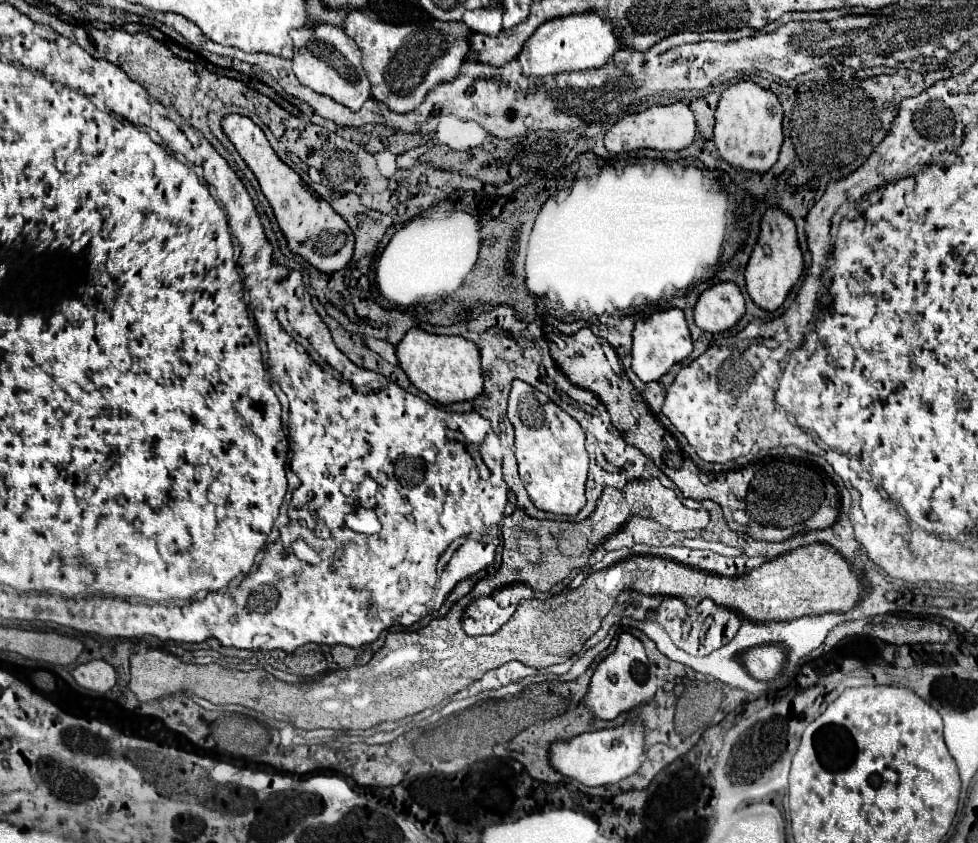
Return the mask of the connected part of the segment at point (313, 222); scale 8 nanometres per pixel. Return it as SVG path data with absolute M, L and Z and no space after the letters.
M226 114L220 126L222 132L228 136L228 140L234 144L234 148L238 150L238 154L242 156L242 160L254 172L262 194L266 196L266 200L274 210L278 226L286 236L288 248L294 254L300 254L320 272L332 274L342 270L352 260L354 252L354 234L350 232L342 216L338 216L326 200L322 200L316 192L312 192L304 184L304 180L276 156L260 126L256 126L250 118L242 114Z

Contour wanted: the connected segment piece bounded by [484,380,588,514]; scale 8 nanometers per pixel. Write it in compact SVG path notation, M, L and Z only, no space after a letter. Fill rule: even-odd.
M522 380L512 382L512 392L508 398L508 420L514 426L514 433L488 434L484 444L484 458L487 447L504 445L504 458L507 449L512 449L515 456L516 446L516 462L520 472L518 477L524 482L532 504L538 510L552 514L578 514L586 504L584 484L588 478L588 452L584 448L584 432L580 424L562 408L558 408L546 394Z

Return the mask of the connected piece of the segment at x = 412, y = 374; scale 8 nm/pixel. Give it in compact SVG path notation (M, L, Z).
M412 328L396 346L396 356L410 382L440 404L466 402L482 394L484 380L480 370L480 350L460 334L436 336L420 328Z

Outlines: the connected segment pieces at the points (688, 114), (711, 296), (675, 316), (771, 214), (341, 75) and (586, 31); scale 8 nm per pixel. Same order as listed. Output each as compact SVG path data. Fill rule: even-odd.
M676 102L670 106L650 106L644 112L628 114L620 122L616 122L606 134L604 134L604 146L610 154L622 154L630 150L640 148L652 148L652 150L684 150L692 144L696 132L696 122L692 110L684 102Z
M718 282L706 288L694 306L694 322L706 332L724 332L744 314L744 296L734 282Z
M668 308L662 312L652 314L646 322L636 322L632 330L632 370L638 374L644 382L660 380L662 374L666 374L676 362L684 360L692 352L692 340L690 330L684 318L684 312L680 308Z
M770 206L764 216L760 218L760 234L758 234L758 248L754 246L752 250L752 256L746 264L746 288L748 288L748 294L750 298L754 300L756 306L768 310L768 312L774 312L788 296L788 292L792 290L792 286L802 278L802 252L800 252L800 246L798 246L798 236L796 236L796 226L794 226L794 220L778 210L776 206ZM762 246L770 246L770 256L764 254Z
M320 22L318 26L312 26L312 28L308 28L308 26L298 28L298 30L290 32L290 36L294 40L292 70L298 78L298 82L302 86L312 88L314 92L330 96L332 100L344 104L352 112L360 110L362 104L370 98L370 80L362 66L360 48L348 40L346 32L342 32L340 26Z
M590 10L590 12L560 16L538 26L536 32L530 36L530 42L522 46L518 60L522 64L524 74L546 76L546 74L568 72L568 70L602 68L606 66L606 62L612 60L614 52L620 48L622 44L614 34L614 26L610 26L610 22L604 20L598 12Z

